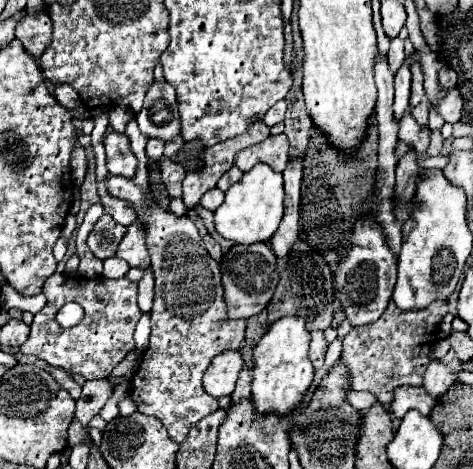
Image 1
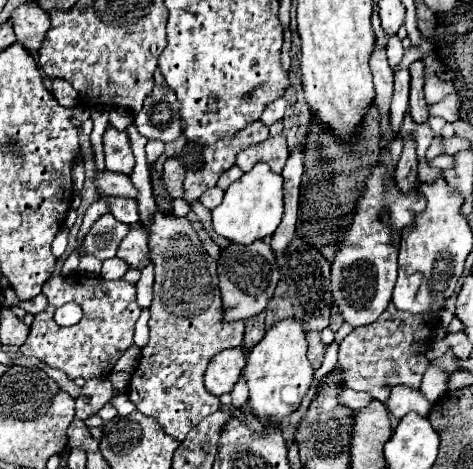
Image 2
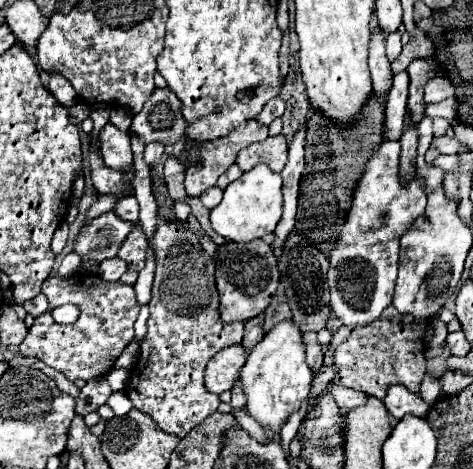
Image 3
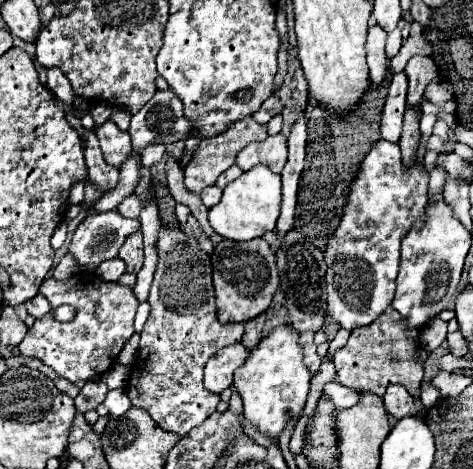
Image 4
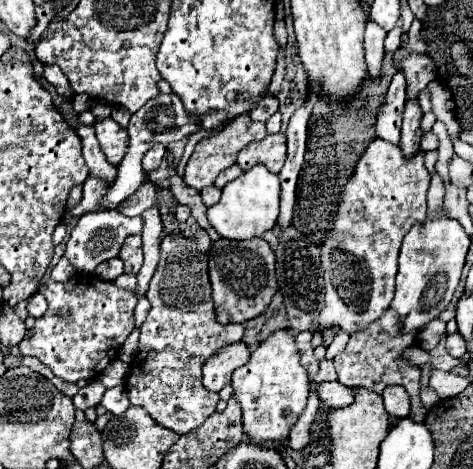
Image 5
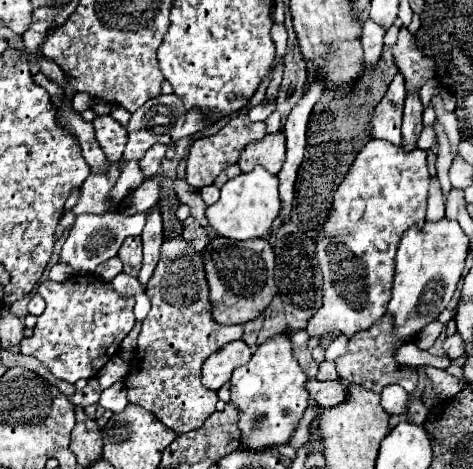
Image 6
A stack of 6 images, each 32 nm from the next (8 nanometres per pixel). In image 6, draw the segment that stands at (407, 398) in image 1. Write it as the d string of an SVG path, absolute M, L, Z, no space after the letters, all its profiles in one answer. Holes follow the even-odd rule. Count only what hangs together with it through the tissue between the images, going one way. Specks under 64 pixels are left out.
M388 386L380 394L380 404L388 414L400 414L406 406L406 390L400 386Z

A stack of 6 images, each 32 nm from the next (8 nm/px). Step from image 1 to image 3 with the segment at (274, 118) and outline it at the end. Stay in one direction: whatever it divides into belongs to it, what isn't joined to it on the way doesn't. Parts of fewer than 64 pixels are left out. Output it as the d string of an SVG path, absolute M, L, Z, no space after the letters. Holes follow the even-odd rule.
M276 96L276 98L272 98L272 100L268 100L268 102L264 104L264 108L262 108L262 112L256 116L256 120L262 122L262 124L270 124L274 118L278 118L278 116L282 116L282 114L284 114L284 102Z

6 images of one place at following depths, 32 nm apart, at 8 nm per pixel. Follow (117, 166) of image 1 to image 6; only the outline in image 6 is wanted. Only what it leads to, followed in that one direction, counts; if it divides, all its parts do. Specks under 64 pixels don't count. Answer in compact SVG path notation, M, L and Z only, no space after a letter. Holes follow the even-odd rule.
M110 114L96 116L94 128L96 128L96 140L100 142L106 158L110 162L120 160L124 146L126 146L126 128L118 124Z

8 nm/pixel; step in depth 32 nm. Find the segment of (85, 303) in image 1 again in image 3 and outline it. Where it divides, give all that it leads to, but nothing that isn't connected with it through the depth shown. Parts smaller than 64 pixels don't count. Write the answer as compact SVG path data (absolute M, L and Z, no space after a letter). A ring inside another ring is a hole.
M82 272L70 278L50 276L42 284L42 294L48 298L50 310L62 304L76 304L80 308L80 318L74 324L58 324L50 312L38 316L20 344L20 354L46 362L70 382L76 382L78 378L92 380L108 374L120 352L134 338L134 320L140 310L134 288L122 282L100 280L94 272Z

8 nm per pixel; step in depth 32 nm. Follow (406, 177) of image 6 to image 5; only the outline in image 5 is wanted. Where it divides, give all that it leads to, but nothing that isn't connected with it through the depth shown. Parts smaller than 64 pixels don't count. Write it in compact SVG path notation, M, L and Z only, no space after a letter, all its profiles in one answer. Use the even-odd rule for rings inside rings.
M372 140L358 158L352 176L338 194L336 214L324 232L320 264L326 282L326 306L312 322L310 332L340 328L352 334L378 320L392 302L398 250L404 234L426 218L426 192L430 174L424 166L424 152L404 156L400 146Z

